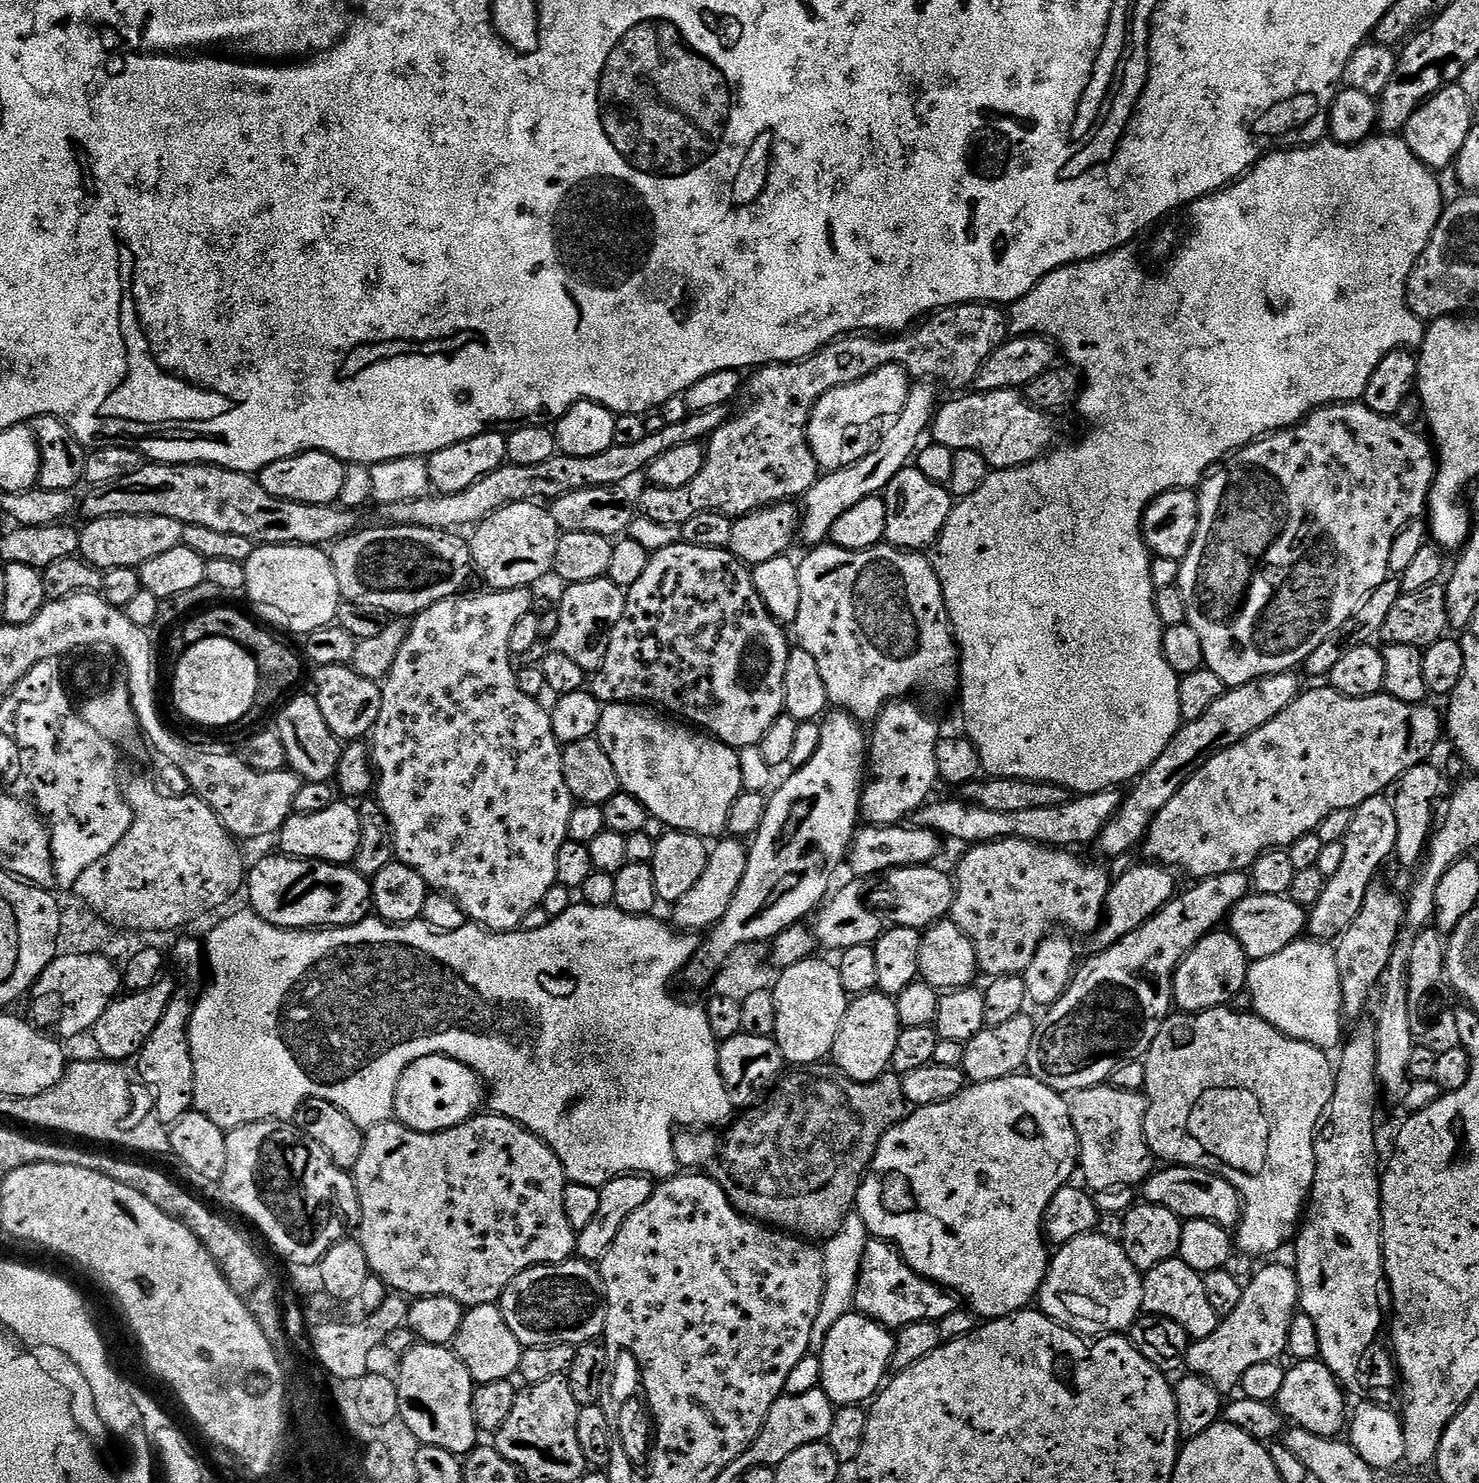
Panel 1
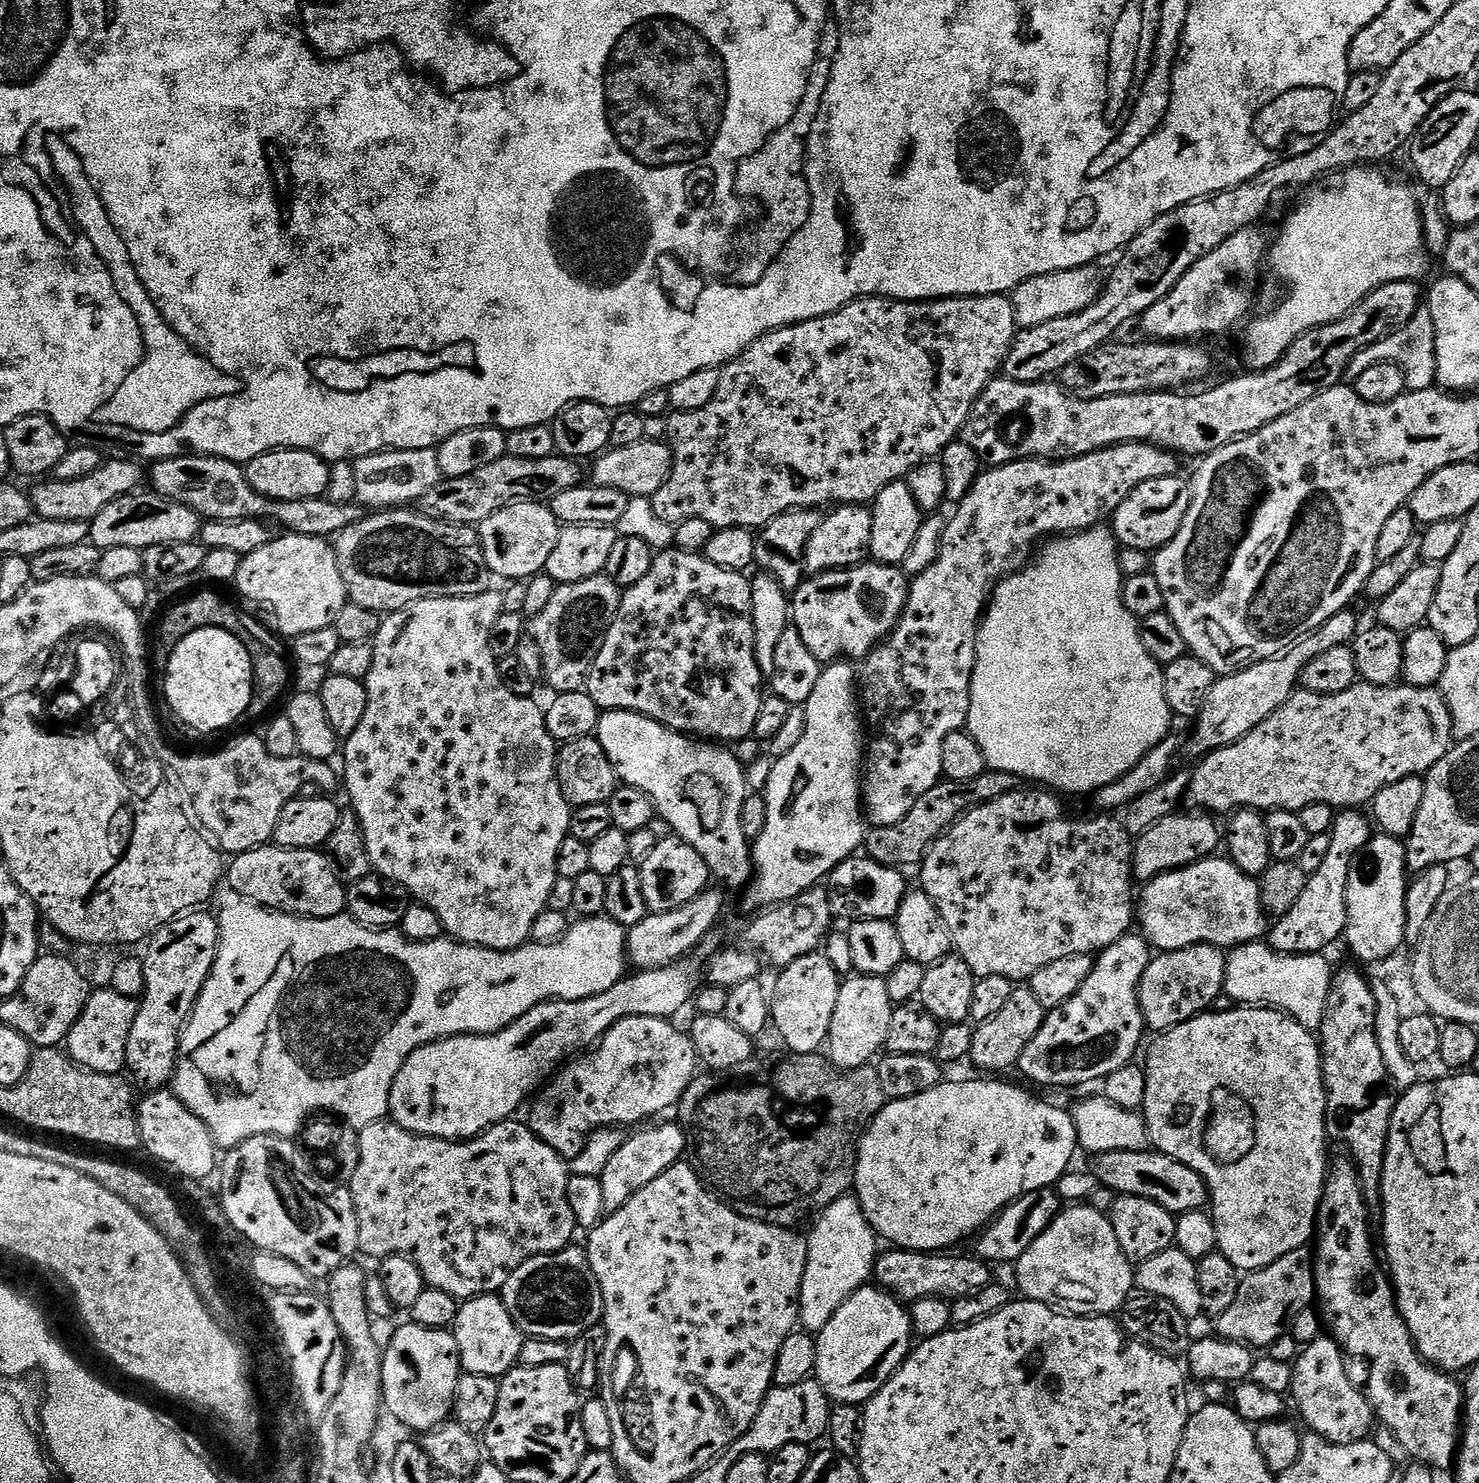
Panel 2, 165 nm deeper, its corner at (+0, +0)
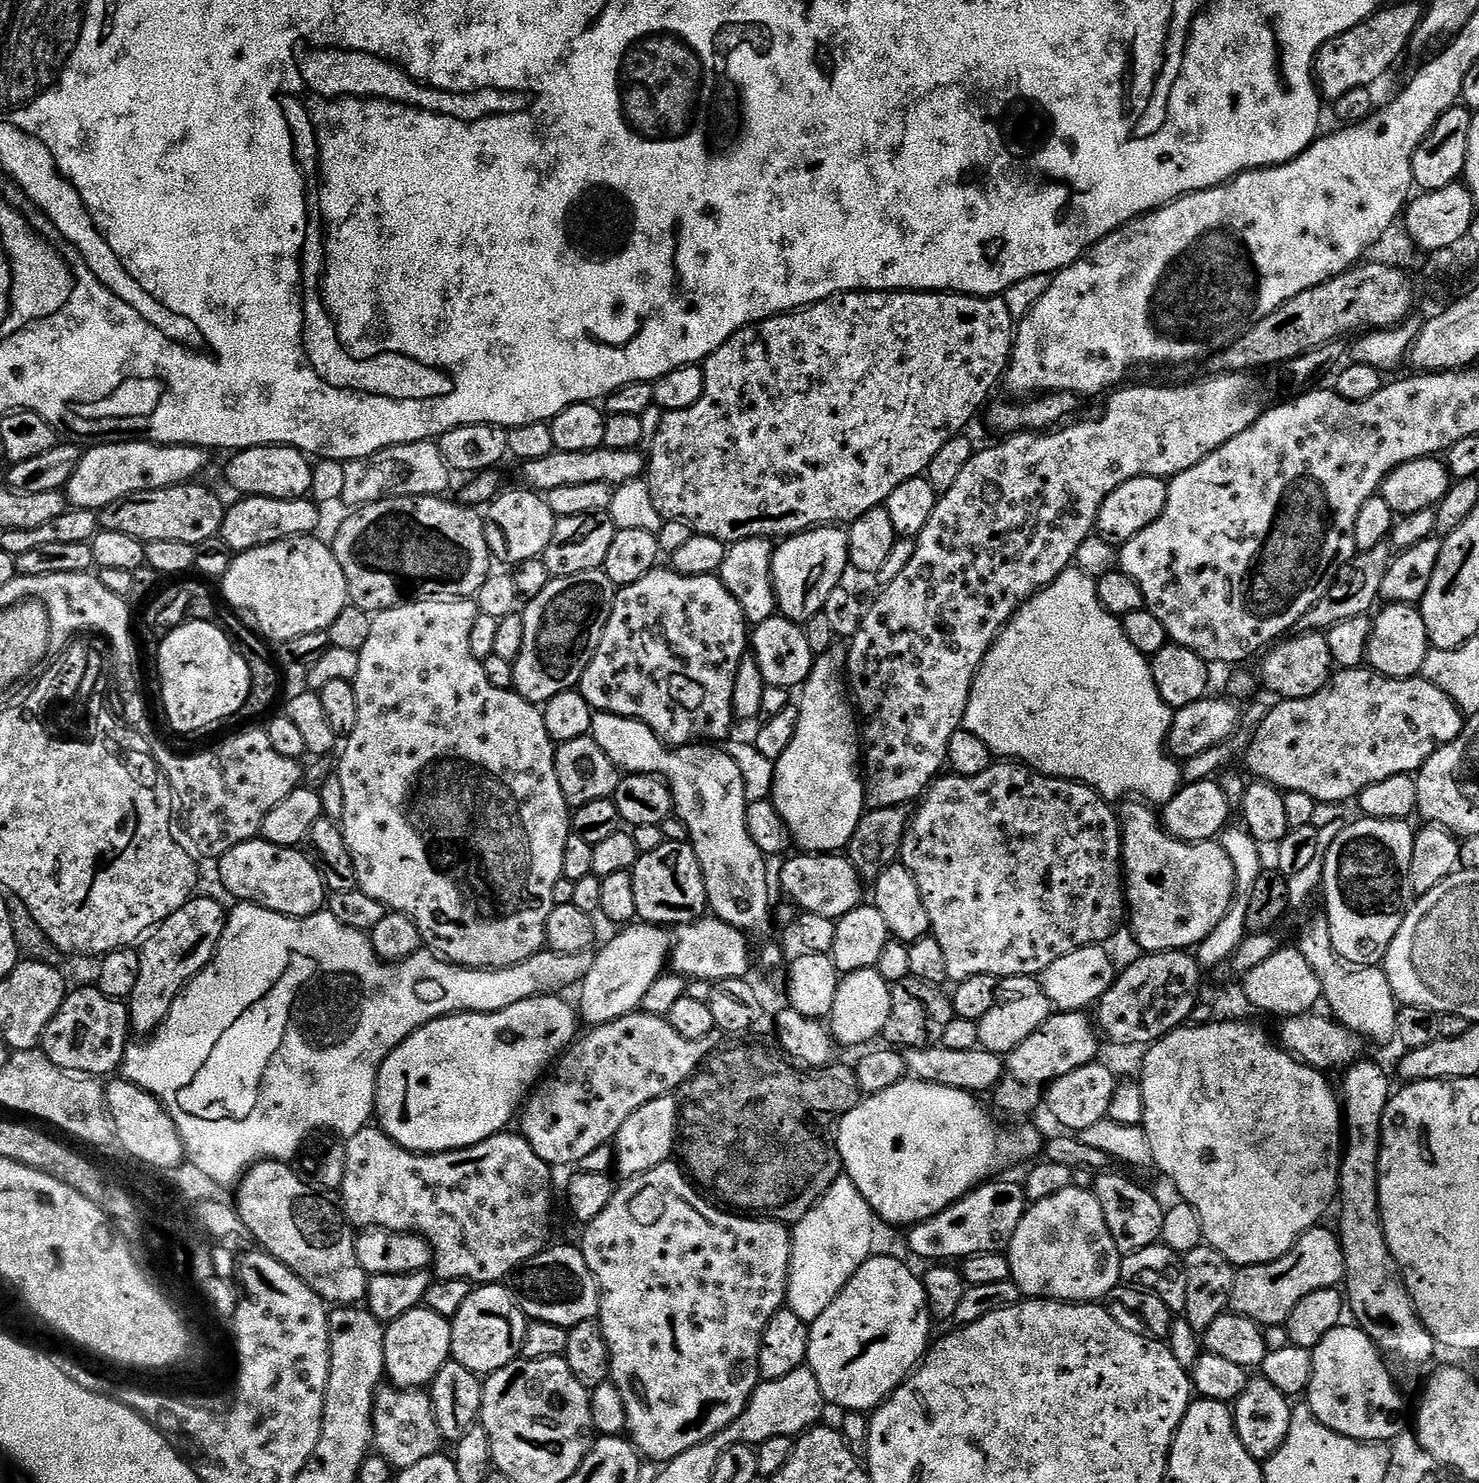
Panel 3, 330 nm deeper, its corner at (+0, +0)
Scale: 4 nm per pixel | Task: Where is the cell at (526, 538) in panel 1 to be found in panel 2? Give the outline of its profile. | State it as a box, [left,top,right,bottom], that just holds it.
[478,502,561,582]

